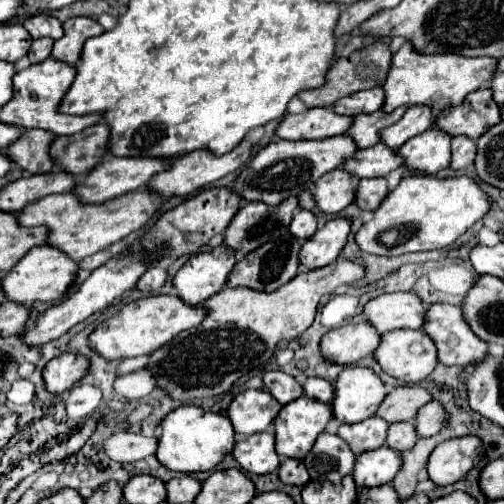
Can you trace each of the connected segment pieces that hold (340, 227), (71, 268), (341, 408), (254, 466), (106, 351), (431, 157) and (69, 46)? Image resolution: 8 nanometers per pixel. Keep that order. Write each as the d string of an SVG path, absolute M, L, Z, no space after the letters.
M338 217L322 225L300 249L300 265L306 271L330 265L342 251L350 233L350 219Z
M48 245L32 247L16 263L16 267L12 267L12 271L8 271L2 277L2 291L8 301L20 303L20 305L32 305L34 301L54 303L64 297L66 289L70 287L70 283L76 277L76 271L78 271L78 263L68 259L68 255L56 251L56 247L48 247Z
M350 365L336 379L332 411L342 423L358 423L376 415L384 397L386 385L372 369Z
M272 431L254 433L246 441L238 441L234 445L232 457L250 475L268 475L280 467L280 457L276 455L276 439L272 439Z
M150 295L138 301L124 305L114 317L106 319L88 335L88 345L104 359L124 359L124 357L140 357L150 355L152 351L166 345L172 337L176 337L184 329L196 327L204 319L204 311L200 307L186 305L176 295Z
M428 129L404 143L396 151L404 159L404 167L426 175L436 175L450 165L450 141L452 137L440 129Z
M72 17L72 19L64 21L62 27L64 27L64 35L62 35L62 39L54 41L52 59L72 65L72 67L80 59L80 51L82 51L84 41L104 33L104 27L90 17Z

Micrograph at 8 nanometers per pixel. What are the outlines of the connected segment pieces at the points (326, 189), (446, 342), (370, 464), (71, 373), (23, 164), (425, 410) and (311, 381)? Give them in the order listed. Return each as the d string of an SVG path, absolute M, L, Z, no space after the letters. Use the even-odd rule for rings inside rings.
M340 169L328 171L328 175L322 175L316 181L312 197L322 213L340 213L354 201L352 177Z
M430 305L426 311L424 331L434 339L438 347L438 361L444 365L476 365L488 355L488 345L474 335L464 323L460 307L454 305Z
M382 445L356 457L352 477L358 487L380 487L390 483L402 467L402 453Z
M68 351L46 363L44 383L50 393L60 395L72 389L86 373L88 373L88 359Z
M40 129L24 131L20 139L16 139L4 151L4 155L12 159L26 173L48 173L54 169L54 163L48 155L52 139L54 135L50 131L40 131Z
M430 401L418 411L416 431L420 437L432 437L438 431L442 431L446 423L448 423L448 413L444 411L444 407L440 407L440 403L436 401Z
M308 377L304 383L304 393L312 399L318 399L322 403L330 403L332 401L332 383L320 377Z

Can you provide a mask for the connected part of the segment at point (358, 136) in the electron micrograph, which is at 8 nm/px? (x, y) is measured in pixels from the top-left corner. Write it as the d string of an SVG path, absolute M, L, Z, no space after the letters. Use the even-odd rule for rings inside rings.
M400 107L392 113L376 111L370 115L354 115L354 123L348 129L348 135L352 135L352 139L356 139L358 149L374 147L376 143L380 143L380 131L384 127L394 125L404 115L404 111L406 111L406 107Z

